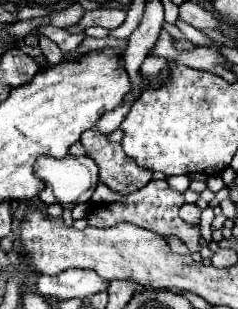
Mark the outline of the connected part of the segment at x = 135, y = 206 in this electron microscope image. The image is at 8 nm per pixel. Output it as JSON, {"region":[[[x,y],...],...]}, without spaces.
{"region":[[[154,180],[154,182],[148,182],[142,190],[132,192],[132,194],[124,196],[118,202],[110,202],[110,204],[94,208],[86,216],[86,220],[88,220],[88,226],[96,226],[96,228],[108,228],[108,226],[114,226],[114,224],[120,224],[120,222],[128,222],[128,224],[152,230],[152,232],[156,232],[156,234],[160,234],[164,238],[176,236],[188,246],[190,254],[196,254],[202,248],[200,246],[200,228],[198,226],[190,226],[190,224],[180,220],[178,210],[180,210],[182,204],[184,204],[184,200],[182,200],[180,192],[172,190],[166,180]]]}

